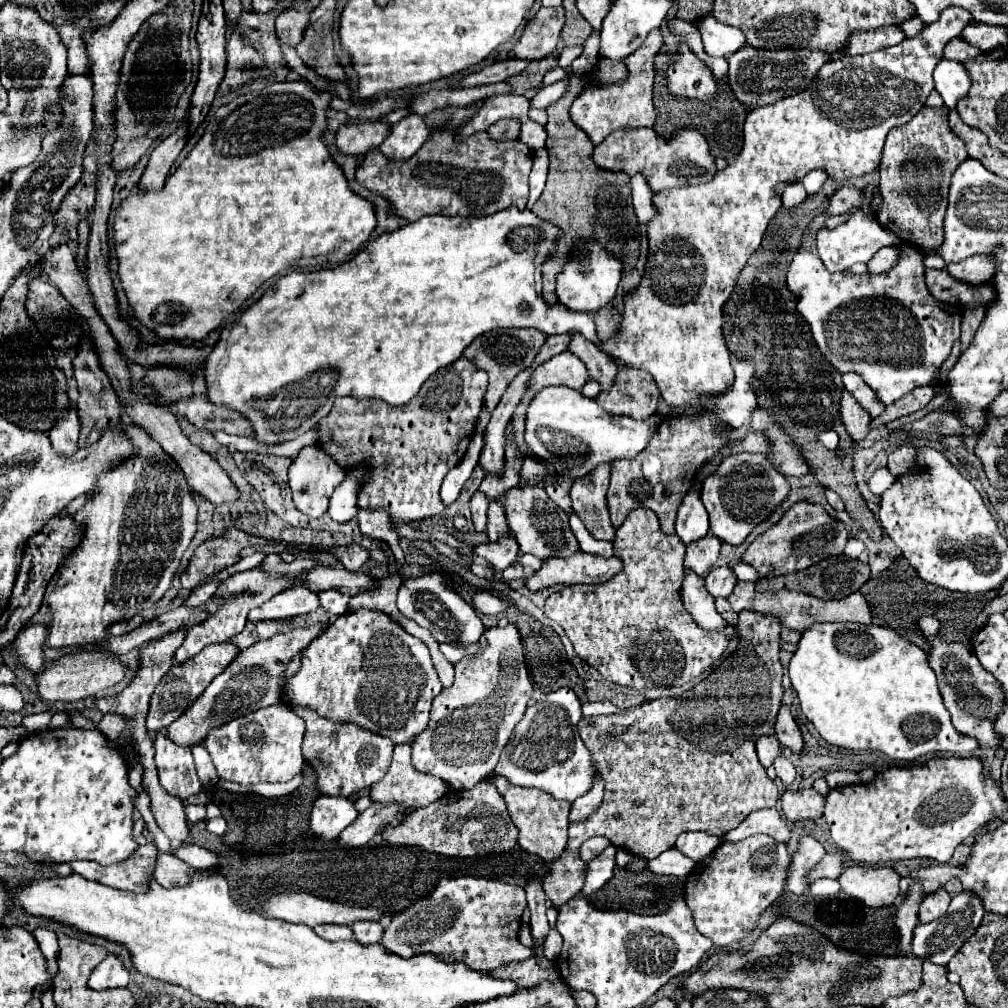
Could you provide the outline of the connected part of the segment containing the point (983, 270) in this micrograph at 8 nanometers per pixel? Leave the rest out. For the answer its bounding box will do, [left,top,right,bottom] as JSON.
[948,255,996,285]

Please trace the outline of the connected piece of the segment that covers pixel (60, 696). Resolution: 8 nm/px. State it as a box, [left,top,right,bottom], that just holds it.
[36,651,128,701]

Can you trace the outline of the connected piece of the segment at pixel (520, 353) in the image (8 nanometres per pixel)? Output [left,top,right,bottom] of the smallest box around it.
[464,329,548,411]

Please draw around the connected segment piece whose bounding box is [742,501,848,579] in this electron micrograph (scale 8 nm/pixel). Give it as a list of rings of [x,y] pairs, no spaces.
[[[798,501],[782,515],[782,519],[776,525],[758,535],[748,545],[748,549],[742,555],[742,563],[752,565],[760,573],[760,579],[766,579],[772,575],[784,575],[808,569],[816,561],[822,561],[824,557],[840,555],[844,551],[846,541],[848,541],[848,531],[844,529],[842,521],[830,517],[820,505]]]

